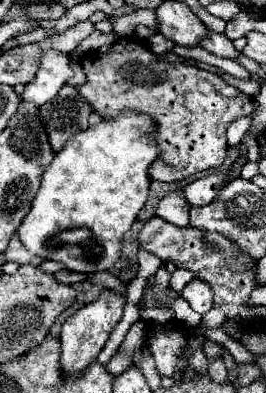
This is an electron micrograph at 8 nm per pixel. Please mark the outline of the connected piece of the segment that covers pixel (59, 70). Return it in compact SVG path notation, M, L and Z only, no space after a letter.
M46 52L42 56L42 64L36 78L30 84L26 84L20 98L22 102L32 102L36 106L42 106L58 94L58 90L66 84L68 78L72 78L72 70L66 54Z

